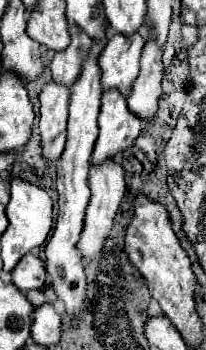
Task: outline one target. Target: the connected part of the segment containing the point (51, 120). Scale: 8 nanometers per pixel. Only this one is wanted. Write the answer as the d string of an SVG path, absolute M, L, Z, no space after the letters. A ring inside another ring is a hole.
M47 82L39 94L39 130L43 138L43 158L57 162L67 140L67 106L69 88Z

